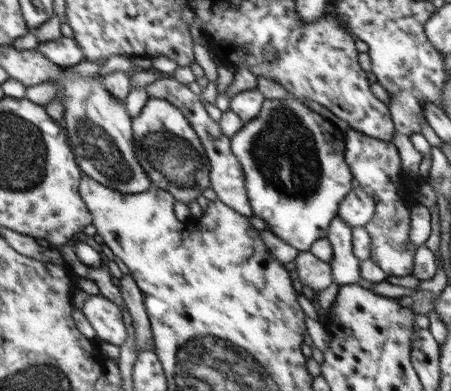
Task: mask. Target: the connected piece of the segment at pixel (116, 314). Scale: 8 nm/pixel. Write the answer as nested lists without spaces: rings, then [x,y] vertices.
[[[98,294],[91,295],[84,302],[81,311],[95,330],[96,336],[106,344],[124,344],[128,333],[122,319],[122,310],[110,299]]]

